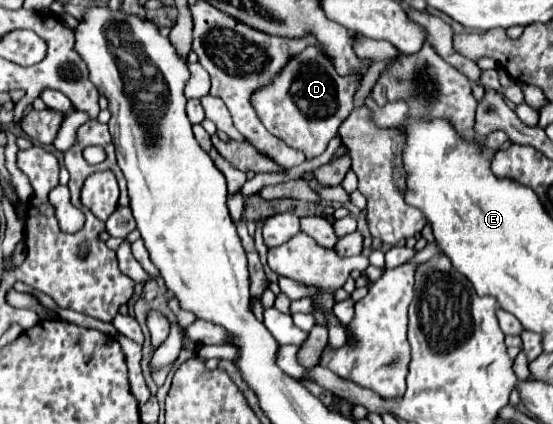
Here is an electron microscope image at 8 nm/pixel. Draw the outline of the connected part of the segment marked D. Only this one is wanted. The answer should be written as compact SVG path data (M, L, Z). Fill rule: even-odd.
M308 46L298 56L290 58L282 68L282 74L252 94L252 106L270 134L286 142L288 146L304 152L304 156L320 156L328 142L338 134L340 124L352 112L352 96L360 88L362 74L340 76L334 64L320 46Z

